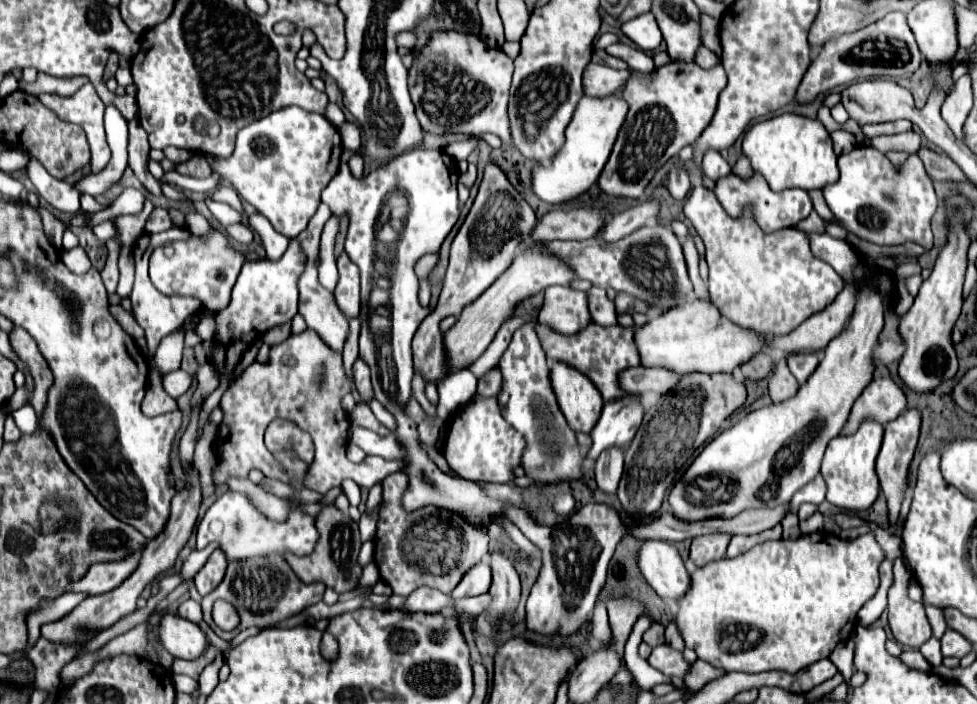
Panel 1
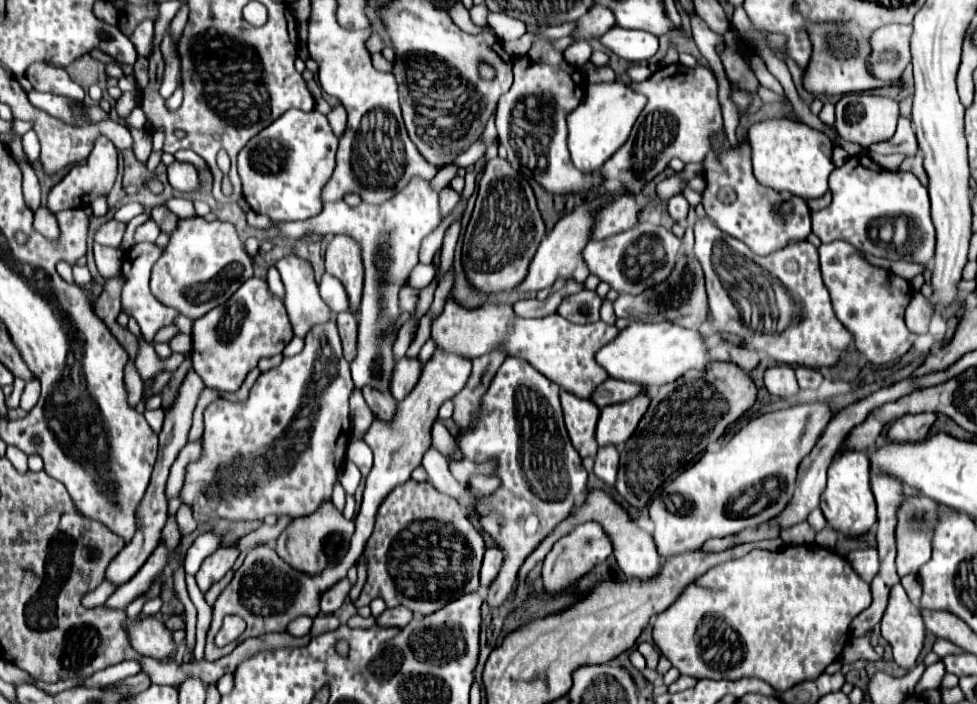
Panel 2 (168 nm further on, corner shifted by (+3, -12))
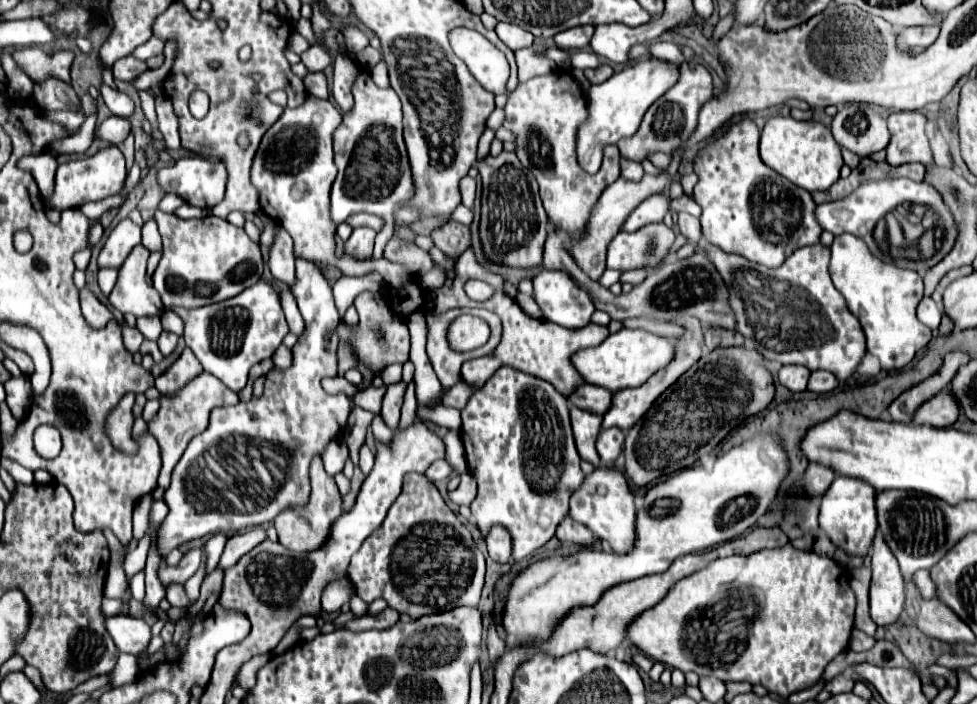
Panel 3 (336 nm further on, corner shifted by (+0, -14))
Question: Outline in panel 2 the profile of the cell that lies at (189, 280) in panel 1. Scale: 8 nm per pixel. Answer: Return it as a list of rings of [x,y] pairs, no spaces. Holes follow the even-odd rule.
[[[188,218],[180,220],[180,226],[176,232],[172,232],[172,238],[166,246],[164,256],[154,264],[152,268],[152,280],[150,280],[150,290],[156,296],[158,302],[178,308],[184,316],[196,320],[210,312],[212,308],[224,304],[248,278],[252,278],[252,260],[242,248],[242,242],[238,240],[238,234],[230,222],[206,222],[204,218]]]

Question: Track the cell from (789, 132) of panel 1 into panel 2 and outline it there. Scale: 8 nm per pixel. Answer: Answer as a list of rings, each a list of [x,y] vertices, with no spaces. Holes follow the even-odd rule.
[[[788,118],[764,120],[748,130],[748,144],[752,148],[754,176],[766,188],[776,192],[792,192],[804,200],[820,198],[828,192],[828,176],[834,170],[834,146],[826,134]]]

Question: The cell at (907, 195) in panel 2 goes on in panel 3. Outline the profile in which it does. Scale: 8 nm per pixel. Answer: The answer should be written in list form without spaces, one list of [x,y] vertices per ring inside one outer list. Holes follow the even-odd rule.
[[[891,178],[891,180],[871,180],[871,182],[863,182],[855,192],[851,192],[849,196],[841,198],[841,200],[835,200],[835,202],[825,202],[825,204],[819,204],[817,206],[817,220],[819,224],[823,226],[823,230],[829,230],[833,232],[835,236],[837,234],[843,234],[843,232],[849,232],[849,234],[855,234],[859,238],[865,240],[865,244],[869,246],[869,250],[875,254],[875,240],[873,240],[873,228],[875,224],[883,218],[883,214],[895,210],[897,206],[901,206],[903,202],[911,202],[911,204],[921,204],[921,206],[931,206],[933,210],[939,212],[939,216],[943,218],[943,224],[945,224],[945,230],[949,232],[947,236],[947,242],[945,246],[939,250],[939,254],[935,254],[935,258],[929,260],[929,266],[933,266],[935,262],[939,262],[949,250],[951,246],[955,244],[955,238],[953,234],[957,236],[957,228],[955,228],[955,220],[949,212],[949,208],[945,206],[941,194],[927,182],[913,182],[909,178]]]

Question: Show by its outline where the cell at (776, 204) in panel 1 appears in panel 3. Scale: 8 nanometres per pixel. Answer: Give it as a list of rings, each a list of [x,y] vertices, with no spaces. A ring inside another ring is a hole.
[[[743,118],[729,126],[723,136],[705,144],[693,158],[693,170],[699,176],[693,196],[703,210],[703,236],[713,246],[775,268],[793,250],[819,242],[823,228],[815,222],[817,204],[807,190],[787,182],[761,160],[759,128],[753,120]]]

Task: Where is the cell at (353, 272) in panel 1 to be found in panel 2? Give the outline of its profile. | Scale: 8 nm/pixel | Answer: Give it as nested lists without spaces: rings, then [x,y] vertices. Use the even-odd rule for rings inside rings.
[[[334,236],[326,250],[326,272],[336,276],[348,292],[350,312],[356,314],[362,296],[364,268],[358,244],[348,236]]]

